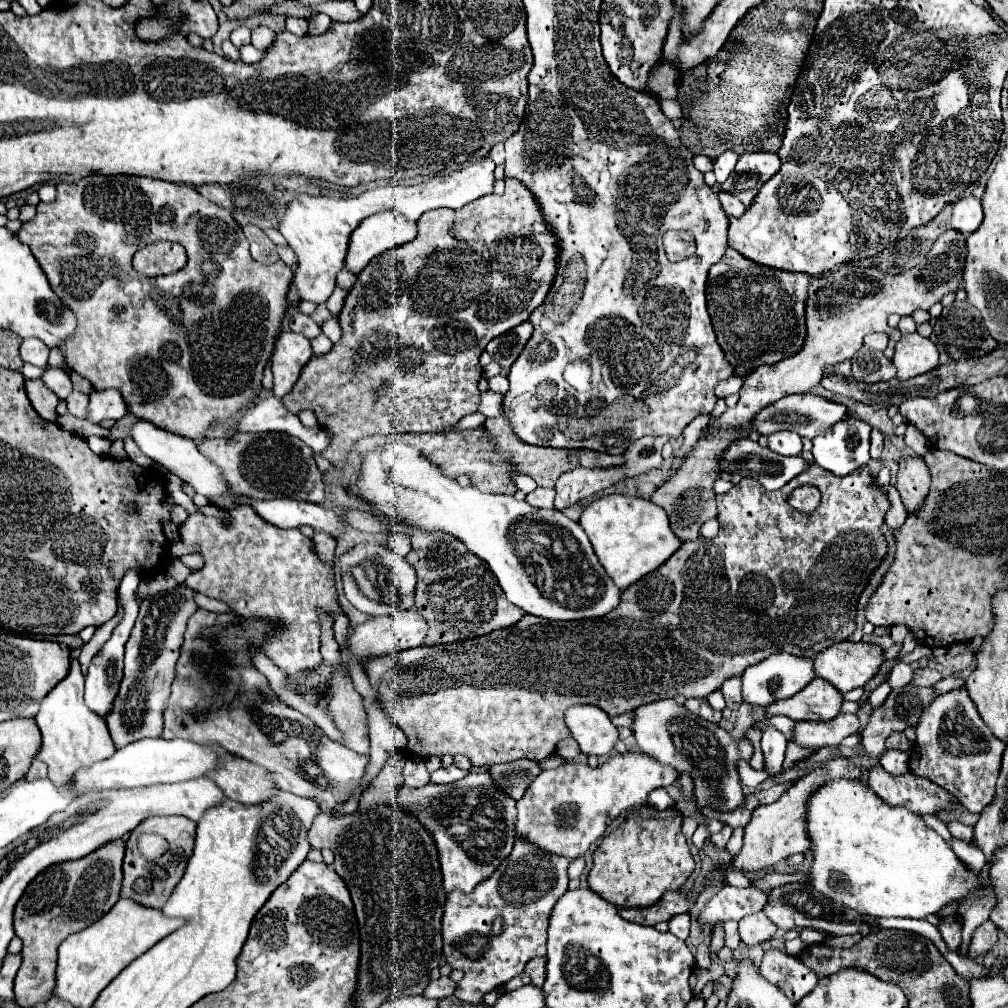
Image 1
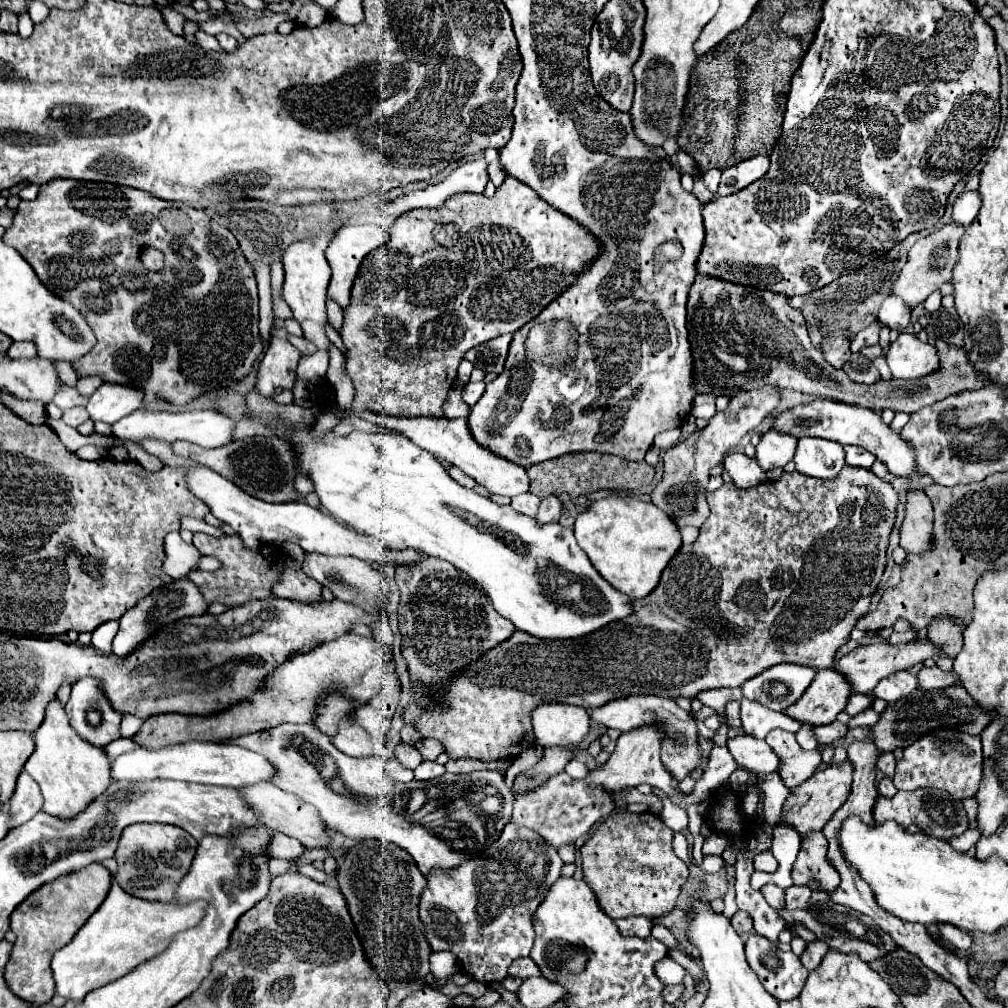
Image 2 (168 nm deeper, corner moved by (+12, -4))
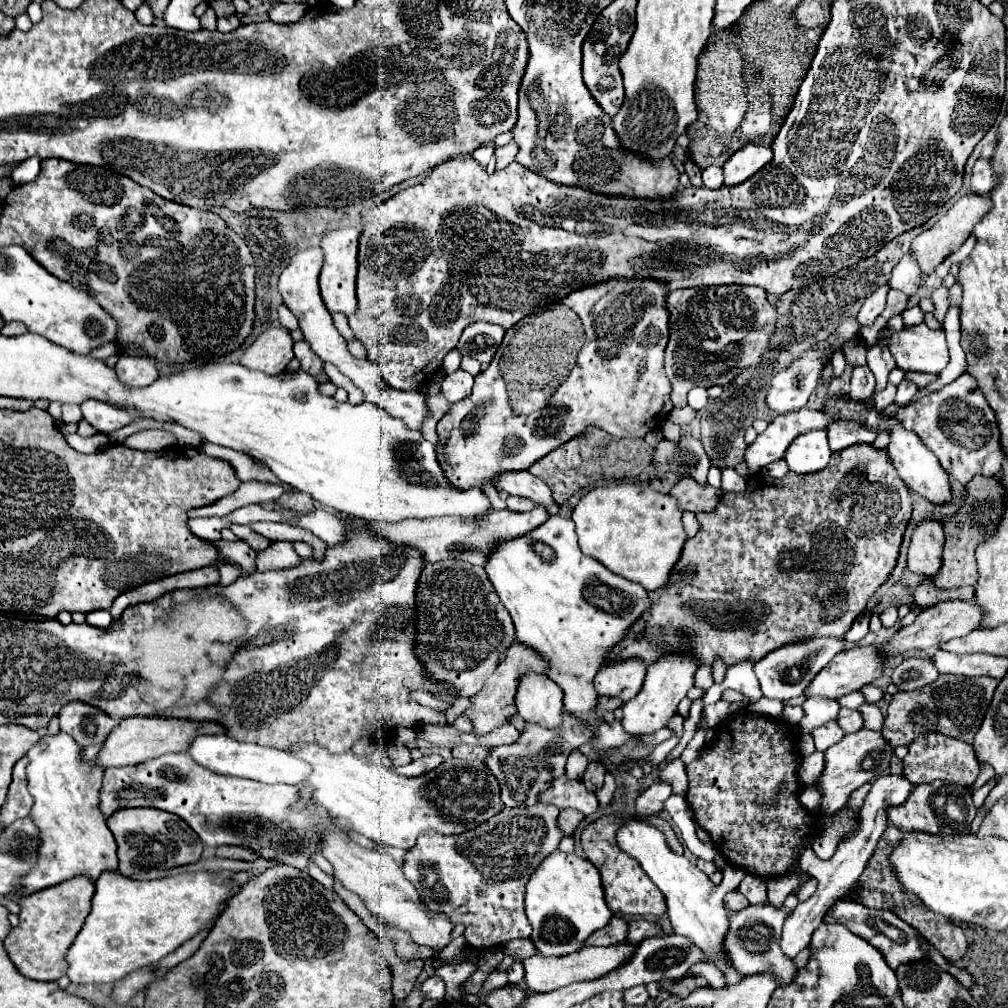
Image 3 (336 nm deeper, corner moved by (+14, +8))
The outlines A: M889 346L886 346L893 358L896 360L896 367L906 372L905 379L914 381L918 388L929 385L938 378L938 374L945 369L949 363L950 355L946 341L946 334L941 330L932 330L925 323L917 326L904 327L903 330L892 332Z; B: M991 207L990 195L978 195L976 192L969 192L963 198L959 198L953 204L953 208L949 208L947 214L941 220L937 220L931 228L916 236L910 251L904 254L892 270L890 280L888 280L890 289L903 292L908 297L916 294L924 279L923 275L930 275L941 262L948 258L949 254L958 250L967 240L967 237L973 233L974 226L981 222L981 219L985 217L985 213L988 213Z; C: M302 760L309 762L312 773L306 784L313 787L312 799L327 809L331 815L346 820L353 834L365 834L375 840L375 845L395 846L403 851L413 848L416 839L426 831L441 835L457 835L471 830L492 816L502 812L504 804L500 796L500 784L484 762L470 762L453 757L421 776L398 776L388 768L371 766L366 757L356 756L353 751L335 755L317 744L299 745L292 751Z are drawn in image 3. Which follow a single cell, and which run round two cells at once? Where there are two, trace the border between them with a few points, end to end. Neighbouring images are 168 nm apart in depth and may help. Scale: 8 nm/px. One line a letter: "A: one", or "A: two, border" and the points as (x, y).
A: two, border (906, 372), (916, 370), (937, 375)
B: two, border (910, 251), (917, 260), (917, 267), (922, 275)
C: one

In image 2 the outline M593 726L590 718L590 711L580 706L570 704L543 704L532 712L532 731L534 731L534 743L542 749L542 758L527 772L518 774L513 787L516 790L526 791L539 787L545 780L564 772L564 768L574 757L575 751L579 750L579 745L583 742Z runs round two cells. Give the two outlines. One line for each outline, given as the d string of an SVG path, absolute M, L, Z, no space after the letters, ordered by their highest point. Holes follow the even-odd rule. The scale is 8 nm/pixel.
M543 704L532 712L532 731L534 731L534 743L539 748L563 747L563 749L579 750L579 745L583 742L593 726L590 718L590 711L580 706L570 704Z
M544 747L542 749L542 758L527 772L518 774L515 778L513 787L516 790L526 791L539 787L545 780L564 772L564 768L574 757L575 750L563 749L563 747Z

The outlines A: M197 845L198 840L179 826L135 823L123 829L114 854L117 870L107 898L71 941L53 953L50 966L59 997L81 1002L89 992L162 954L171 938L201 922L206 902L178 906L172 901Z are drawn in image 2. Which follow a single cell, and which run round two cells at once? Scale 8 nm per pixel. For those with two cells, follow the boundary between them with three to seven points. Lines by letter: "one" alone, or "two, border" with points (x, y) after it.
A: two, border (113, 877), (115, 882), (131, 895), (149, 901), (172, 901)

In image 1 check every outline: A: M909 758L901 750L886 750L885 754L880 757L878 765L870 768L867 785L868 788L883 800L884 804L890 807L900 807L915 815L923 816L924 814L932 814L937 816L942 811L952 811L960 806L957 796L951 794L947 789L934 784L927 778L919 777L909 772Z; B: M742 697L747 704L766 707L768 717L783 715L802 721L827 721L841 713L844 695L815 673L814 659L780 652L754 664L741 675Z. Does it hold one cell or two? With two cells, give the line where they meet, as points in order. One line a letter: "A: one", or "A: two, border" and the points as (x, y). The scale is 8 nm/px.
A: two, border (878, 765), (890, 775), (908, 772)
B: two, border (817, 677), (789, 698), (780, 699), (765, 706)

